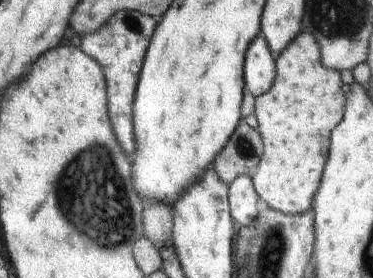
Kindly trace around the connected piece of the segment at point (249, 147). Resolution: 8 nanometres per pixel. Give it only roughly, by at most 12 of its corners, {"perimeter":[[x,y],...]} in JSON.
{"perimeter":[[239,123],[213,167],[229,185],[258,167],[265,144]]}

